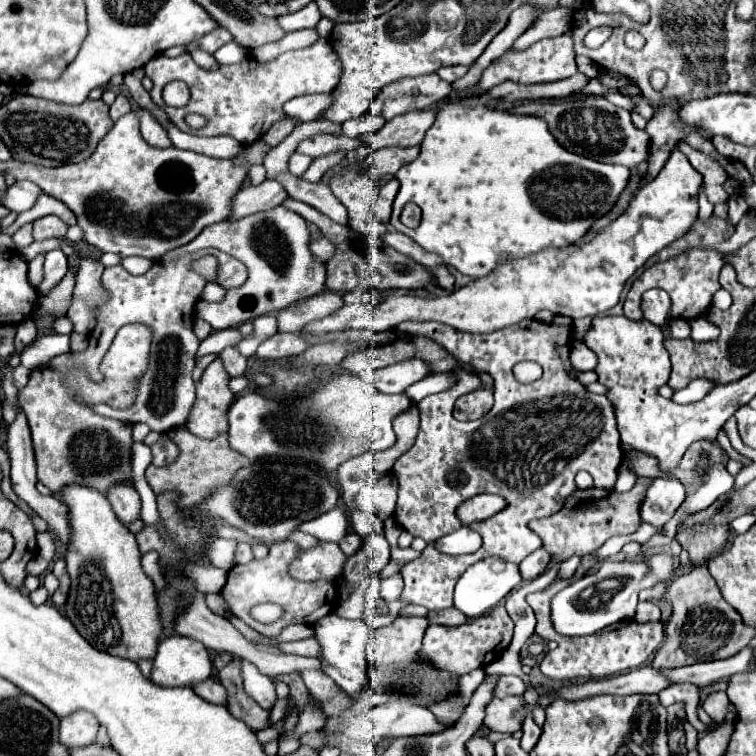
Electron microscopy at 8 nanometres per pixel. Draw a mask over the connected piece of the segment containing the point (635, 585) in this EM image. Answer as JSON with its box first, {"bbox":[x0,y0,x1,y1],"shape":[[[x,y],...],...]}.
{"bbox":[550,552,676,636],"shape":[[[670,552],[646,556],[642,562],[630,562],[626,558],[604,560],[596,572],[566,586],[550,600],[552,628],[562,636],[590,636],[610,624],[630,620],[636,612],[640,590],[652,588],[658,582],[668,582],[674,576],[674,570],[676,562]]]}

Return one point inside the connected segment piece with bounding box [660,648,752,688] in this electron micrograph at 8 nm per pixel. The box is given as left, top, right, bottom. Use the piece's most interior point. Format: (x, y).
(704, 673)

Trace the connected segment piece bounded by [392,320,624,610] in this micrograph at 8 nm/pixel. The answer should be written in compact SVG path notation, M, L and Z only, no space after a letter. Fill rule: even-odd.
M522 320L522 324L514 324L514 328L502 328L502 330L498 330L498 332L478 334L478 336L468 334L468 332L458 332L456 328L450 328L448 324L440 324L440 322L402 322L402 324L396 328L396 334L398 334L398 336L404 336L404 334L430 336L430 338L436 340L440 346L444 346L456 360L462 360L462 362L466 362L466 364L472 364L472 366L474 366L476 370L480 370L480 372L488 372L488 374L492 376L492 380L494 380L494 406L492 406L490 414L482 416L482 418L476 420L476 422L456 422L454 416L452 416L452 406L454 406L454 402L456 402L462 394L470 394L470 392L474 392L476 388L482 386L482 384L478 384L478 376L468 374L468 372L462 372L460 368L458 368L458 382L456 382L456 386L454 386L452 390L446 390L446 392L440 392L440 394L426 396L424 400L418 402L420 430L418 430L416 442L414 442L414 446L412 446L408 452L404 452L404 454L396 460L396 464L394 464L392 470L394 470L394 474L396 474L396 478L398 478L398 486L400 486L400 488L398 488L398 504L396 504L396 520L398 520L398 524L400 524L406 532L410 532L414 538L422 538L422 540L426 540L426 548L424 548L424 552L422 552L416 560L408 562L408 564L402 568L402 578L404 578L404 584L406 584L406 586L404 586L402 596L398 598L400 602L404 602L404 604L418 604L418 606L424 606L424 608L428 608L428 610L444 610L444 608L454 606L454 602L452 602L454 586L456 586L458 578L462 576L462 572L464 572L468 566L472 566L474 562L484 560L486 556L502 556L504 560L510 560L510 562L514 562L514 564L520 564L530 552L534 552L536 548L542 546L540 536L536 536L536 534L528 528L528 522L530 522L532 518L552 516L554 512L562 510L564 498L568 498L570 494L576 492L576 482L574 482L576 472L586 470L594 480L604 480L604 490L612 490L612 488L614 488L616 478L618 478L618 464L622 462L622 456L624 456L624 452L622 452L622 444L620 444L620 436L618 436L618 430L616 430L616 424L614 424L614 408L610 408L610 400L606 400L606 396L586 392L584 386L582 386L578 380L574 380L574 378L570 376L570 370L572 370L572 364L570 364L570 360L568 360L568 356L570 356L570 346L564 344L564 328L562 327L568 326L544 324L544 322L538 322L538 320ZM524 360L530 360L530 362L536 362L536 364L542 366L544 374L542 374L540 380L536 380L536 382L532 382L532 384L520 384L520 382L516 380L512 368L514 368L518 362L524 362ZM480 492L500 494L500 496L504 496L506 502L508 502L508 506L506 506L500 514L496 514L496 516L492 516L492 518L488 518L488 520L480 520L480 522L472 522L472 524L468 524L470 530L474 530L474 532L478 532L478 534L482 536L482 540L484 540L482 548L480 548L478 552L474 552L474 554L466 554L466 556L450 556L450 554L442 554L440 550L436 550L436 548L434 548L434 542L436 542L438 538L442 538L442 536L446 536L446 534L450 534L450 532L454 532L454 530L458 530L458 528L464 526L464 524L460 522L460 518L456 516L456 508L458 508L458 504L464 502L464 500L468 500L468 498L472 498L472 496L476 496L476 494L480 494Z

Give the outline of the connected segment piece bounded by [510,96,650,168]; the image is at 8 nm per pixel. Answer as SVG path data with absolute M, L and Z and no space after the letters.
M588 96L564 102L522 102L510 108L512 112L526 112L532 116L542 116L548 122L554 138L570 152L598 160L636 168L650 158L650 136L632 124L630 112L614 106L606 98Z

